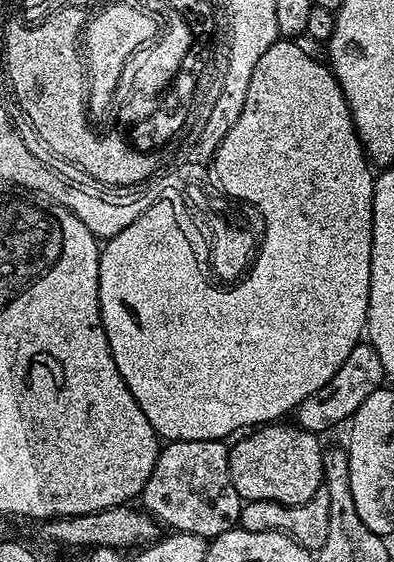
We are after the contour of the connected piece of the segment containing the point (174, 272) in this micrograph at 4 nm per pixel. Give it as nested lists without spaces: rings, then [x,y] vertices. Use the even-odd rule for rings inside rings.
[[[279,37],[270,46],[268,53],[264,53],[264,57],[256,61],[252,81],[248,81],[248,97],[244,97],[244,109],[240,109],[236,125],[228,129],[228,137],[224,137],[224,141],[218,144],[218,152],[212,160],[216,174],[222,175],[224,189],[235,187],[236,193],[248,193],[251,199],[260,201],[262,211],[265,211],[270,219],[270,236],[267,247],[262,250],[260,269],[256,269],[246,287],[241,287],[237,293],[222,295],[210,292],[210,289],[204,286],[198,271],[190,267],[188,249],[184,249],[183,242],[176,233],[175,220],[179,217],[179,212],[174,210],[169,203],[171,200],[166,197],[159,203],[154,203],[152,209],[144,209],[144,214],[136,217],[136,221],[132,221],[128,229],[120,229],[120,233],[105,240],[98,256],[98,304],[108,345],[116,361],[116,369],[120,369],[120,377],[124,377],[132,397],[136,397],[136,405],[144,409],[148,425],[152,425],[155,435],[163,440],[226,441],[229,440],[229,435],[237,436],[247,429],[281,420],[289,411],[290,414],[297,412],[298,406],[308,397],[312,397],[312,393],[328,385],[336,369],[344,365],[348,353],[352,353],[357,343],[363,342],[372,269],[372,196],[376,175],[371,164],[366,162],[366,151],[357,139],[358,134],[354,128],[352,113],[348,109],[348,101],[333,71],[323,60],[321,63],[320,60],[313,59],[300,44],[301,42]]]

